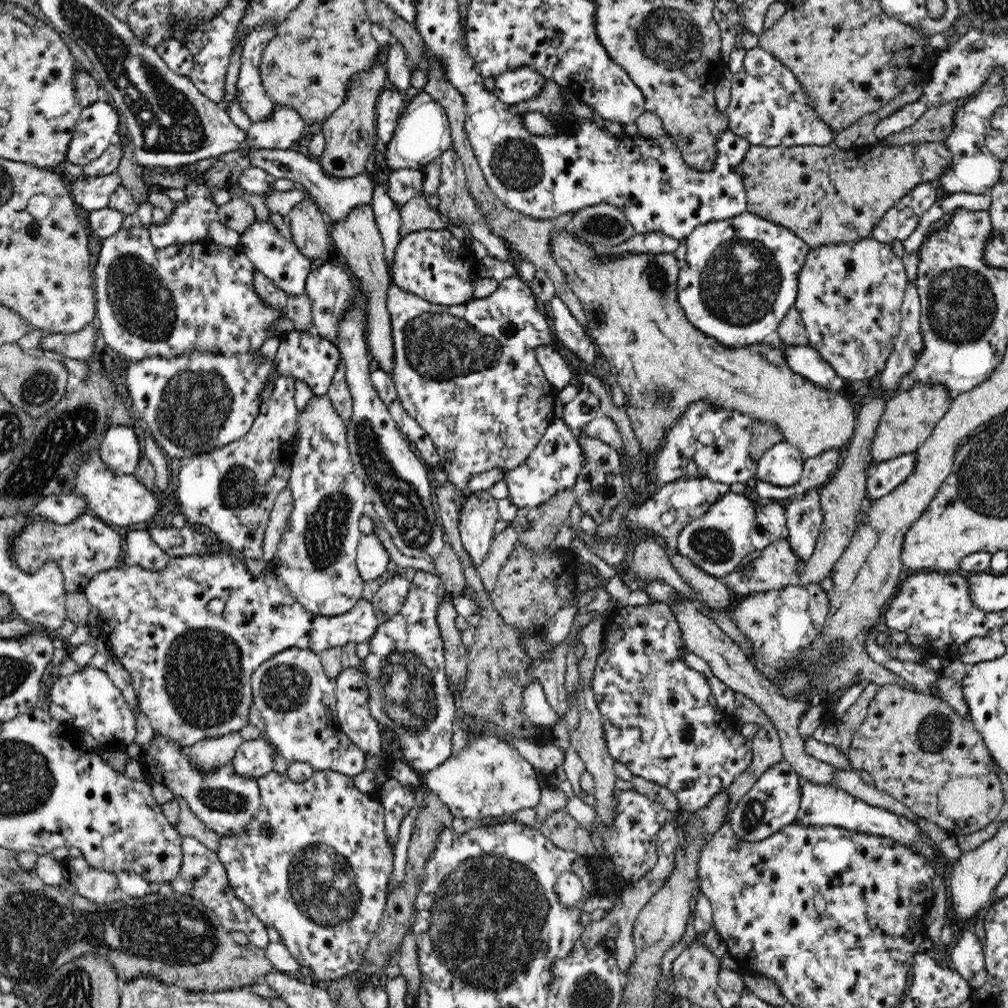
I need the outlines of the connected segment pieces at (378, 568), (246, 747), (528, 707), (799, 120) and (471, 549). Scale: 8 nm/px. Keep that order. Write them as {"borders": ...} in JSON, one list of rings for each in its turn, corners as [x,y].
{"borders":[[[[361,534],[357,547],[356,567],[363,582],[378,580],[384,575],[391,559],[383,543],[374,534]]],[[[265,739],[243,740],[232,760],[238,773],[260,778],[274,771],[277,753]]],[[[538,679],[523,686],[523,705],[527,719],[535,726],[550,727],[557,721],[558,715],[547,701]]],[[[760,46],[745,53],[744,65],[733,76],[731,101],[725,114],[730,130],[748,140],[752,146],[828,146],[833,144],[834,132],[830,132],[815,110],[807,105],[807,98],[790,70]]],[[[477,492],[462,498],[459,532],[462,549],[472,567],[485,564],[493,542],[494,526],[500,520],[497,501],[488,492]]]]}

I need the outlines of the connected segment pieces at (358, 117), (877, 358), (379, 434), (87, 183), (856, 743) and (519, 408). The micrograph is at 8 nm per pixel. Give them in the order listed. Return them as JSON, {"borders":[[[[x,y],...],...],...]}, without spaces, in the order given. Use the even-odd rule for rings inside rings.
{"borders":[[[[379,59],[373,63],[368,70],[360,71],[356,76],[352,76],[350,79],[351,84],[346,90],[345,99],[328,118],[325,118],[321,130],[326,138],[326,149],[318,159],[322,163],[324,170],[336,177],[353,177],[366,172],[366,162],[368,162],[368,158],[378,137],[376,130],[377,104],[378,96],[386,90],[387,64],[381,62]]],[[[872,236],[850,243],[823,244],[811,247],[798,277],[796,310],[802,317],[808,345],[836,371],[846,382],[866,382],[880,374],[899,335],[901,308],[907,292],[907,274],[902,259],[889,243]]],[[[352,306],[342,324],[340,324],[340,353],[344,355],[344,365],[346,365],[346,379],[348,387],[352,391],[353,414],[348,424],[346,435],[347,445],[350,451],[355,473],[365,485],[364,495],[367,503],[372,505],[373,511],[384,526],[384,530],[390,533],[394,545],[406,557],[424,558],[434,562],[445,546],[445,533],[443,526],[439,522],[433,496],[433,478],[431,467],[426,465],[415,452],[410,440],[400,431],[394,417],[388,411],[384,401],[372,385],[370,379],[370,354],[366,342],[367,315],[364,309]]],[[[117,172],[96,178],[80,176],[74,178],[72,199],[78,208],[92,212],[108,207],[110,196],[120,186],[122,177]]],[[[884,684],[878,690],[878,694],[872,698],[867,709],[864,722],[856,729],[848,750],[848,758],[858,771],[866,771],[874,777],[874,784],[884,793],[894,796],[912,809],[917,818],[932,818],[932,814],[938,814],[938,792],[948,784],[950,774],[956,776],[980,776],[980,780],[996,778],[996,804],[980,804],[980,808],[974,808],[974,832],[986,828],[990,822],[994,822],[1002,810],[1004,787],[999,776],[994,776],[992,770],[992,755],[988,750],[984,739],[968,716],[958,714],[958,711],[944,699],[926,692],[913,692],[907,688],[900,688],[898,684]]],[[[376,185],[376,192],[374,192],[374,200],[370,202],[372,205],[372,209],[374,209],[374,216],[376,217],[376,224],[378,225],[381,237],[383,238],[383,247],[385,252],[385,260],[387,261],[387,269],[389,272],[389,285],[388,290],[386,290],[386,308],[387,311],[390,313],[391,316],[391,325],[392,325],[392,340],[393,340],[393,369],[391,370],[391,375],[393,376],[393,381],[399,396],[399,399],[401,400],[402,406],[404,407],[404,410],[412,416],[412,418],[415,418],[417,420],[417,423],[430,435],[430,438],[432,441],[434,441],[434,445],[436,445],[438,456],[441,458],[439,465],[444,468],[447,474],[448,480],[450,480],[454,485],[457,486],[459,490],[462,491],[464,494],[466,492],[466,488],[468,484],[466,482],[470,480],[470,476],[473,474],[480,474],[481,472],[488,472],[488,470],[492,470],[493,468],[499,468],[502,472],[507,473],[509,470],[512,470],[513,468],[516,468],[517,466],[520,466],[528,458],[528,456],[531,455],[531,452],[536,448],[537,444],[540,442],[540,439],[543,437],[543,434],[545,433],[545,430],[552,424],[553,420],[556,419],[556,413],[554,408],[556,408],[556,405],[554,405],[554,402],[556,401],[556,398],[558,397],[558,389],[554,388],[554,385],[552,383],[548,382],[548,377],[544,374],[544,369],[542,369],[542,366],[540,366],[540,360],[538,360],[538,348],[540,346],[551,346],[552,342],[554,342],[555,336],[554,332],[552,330],[552,323],[550,320],[548,320],[545,313],[542,311],[541,303],[537,299],[537,297],[532,293],[532,290],[526,286],[526,284],[522,281],[520,281],[520,277],[518,275],[514,275],[512,278],[508,278],[506,280],[503,280],[501,283],[499,283],[499,286],[497,290],[491,295],[486,296],[486,298],[476,298],[474,297],[468,305],[452,305],[449,307],[444,307],[441,305],[437,305],[431,302],[428,302],[427,300],[424,300],[423,298],[420,298],[416,295],[414,295],[412,292],[407,292],[404,288],[401,288],[396,284],[396,281],[394,281],[394,273],[392,273],[392,266],[394,266],[394,260],[396,260],[396,248],[398,248],[398,244],[400,244],[400,240],[404,238],[405,236],[400,233],[400,226],[402,226],[401,221],[401,214],[400,214],[400,205],[396,204],[394,200],[392,200],[392,197],[384,190],[382,186]]]]}

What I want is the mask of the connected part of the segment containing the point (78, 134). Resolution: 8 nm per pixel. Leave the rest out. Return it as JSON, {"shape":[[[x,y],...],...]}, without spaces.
{"shape":[[[107,101],[84,108],[65,154],[67,162],[84,167],[96,160],[116,141],[118,124],[118,109]]]}

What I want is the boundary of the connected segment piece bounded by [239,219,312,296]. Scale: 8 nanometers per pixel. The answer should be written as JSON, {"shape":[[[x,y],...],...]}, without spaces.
{"shape":[[[254,219],[240,233],[239,245],[254,263],[257,272],[270,277],[287,295],[306,295],[305,280],[312,268],[312,260],[304,256],[292,241],[285,238],[271,219]]]}

